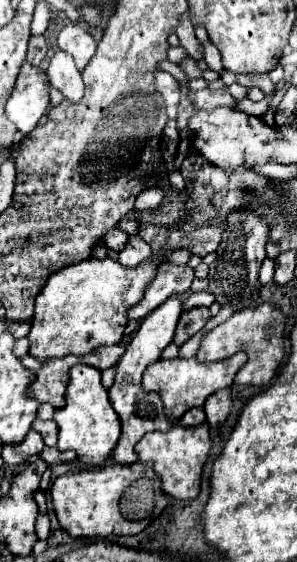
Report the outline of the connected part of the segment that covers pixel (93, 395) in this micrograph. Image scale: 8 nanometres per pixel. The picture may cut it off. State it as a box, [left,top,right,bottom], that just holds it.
[54,365,120,467]

